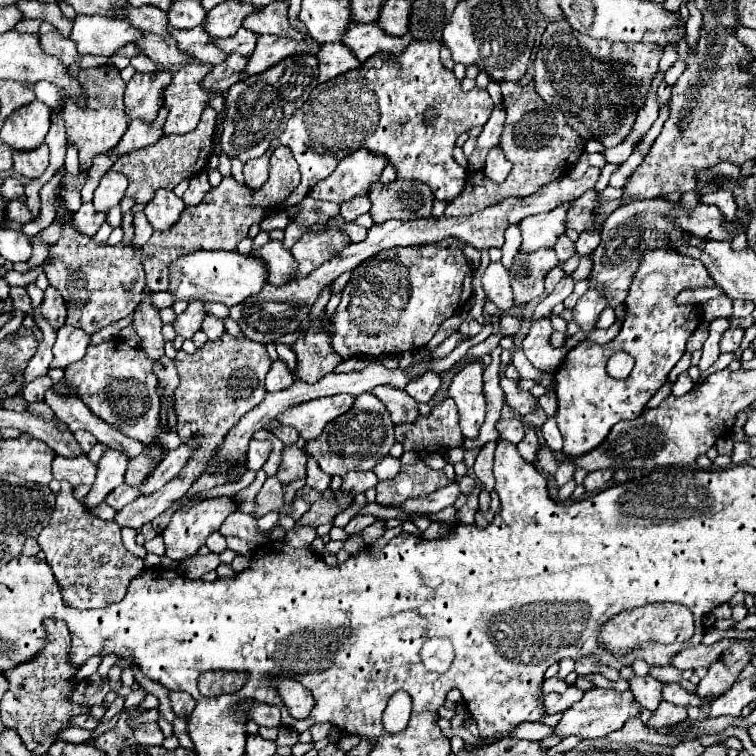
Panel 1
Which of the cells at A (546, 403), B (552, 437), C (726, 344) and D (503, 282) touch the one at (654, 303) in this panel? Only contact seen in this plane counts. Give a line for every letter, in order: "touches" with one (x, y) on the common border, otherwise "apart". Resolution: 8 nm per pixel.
A: touches (557, 403)
B: touches (560, 433)
C: apart
D: apart

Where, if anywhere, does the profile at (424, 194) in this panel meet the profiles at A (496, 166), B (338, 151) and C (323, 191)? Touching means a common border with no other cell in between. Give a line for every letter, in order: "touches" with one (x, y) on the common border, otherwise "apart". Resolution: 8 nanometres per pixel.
A: apart
B: touches (420, 182)
C: touches (371, 185)

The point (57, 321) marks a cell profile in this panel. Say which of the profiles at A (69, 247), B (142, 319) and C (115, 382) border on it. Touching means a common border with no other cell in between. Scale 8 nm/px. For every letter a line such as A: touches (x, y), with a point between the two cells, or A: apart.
A: touches (63, 300)
B: apart
C: apart

